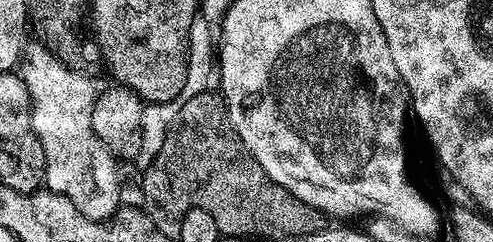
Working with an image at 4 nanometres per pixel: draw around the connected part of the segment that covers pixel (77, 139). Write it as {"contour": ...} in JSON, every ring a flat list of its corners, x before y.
{"contour":[[25,44,18,62,18,75,26,83,32,104,32,126,44,156,43,184,52,193,66,195,82,215,104,221,121,208,117,158,94,133,91,111,98,94,83,72,64,65,47,46]]}

